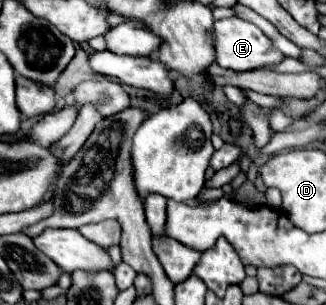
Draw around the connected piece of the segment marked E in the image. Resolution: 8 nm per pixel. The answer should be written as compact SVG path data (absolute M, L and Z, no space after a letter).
M229 18L229 20L215 22L215 48L217 48L217 64L221 68L229 68L235 72L277 66L285 58L285 54L279 52L271 44L271 40L263 34L263 30L259 30L255 24L241 20L241 18Z

